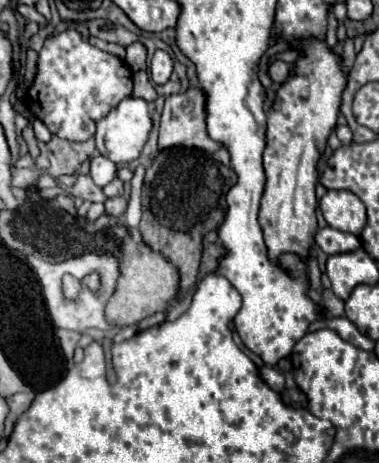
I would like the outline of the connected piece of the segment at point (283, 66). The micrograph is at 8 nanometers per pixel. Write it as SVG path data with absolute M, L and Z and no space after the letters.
M278 60L270 64L268 72L274 82L281 84L287 80L293 68L293 63L286 63Z

